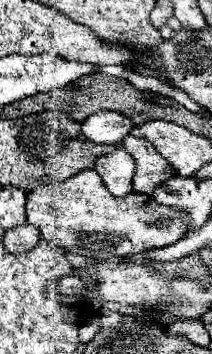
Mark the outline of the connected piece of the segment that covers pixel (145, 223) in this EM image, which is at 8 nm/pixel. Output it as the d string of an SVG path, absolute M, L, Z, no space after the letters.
M85 169L67 181L43 185L27 193L27 221L41 231L41 237L47 241L55 241L69 253L77 253L91 259L121 259L127 255L135 255L147 249L167 247L177 243L187 233L187 217L171 207L159 205L149 195L129 193L125 197L113 197L105 185L101 185L101 175L95 169Z

